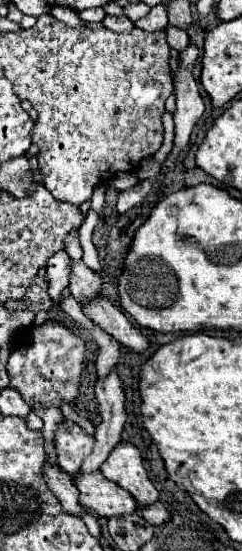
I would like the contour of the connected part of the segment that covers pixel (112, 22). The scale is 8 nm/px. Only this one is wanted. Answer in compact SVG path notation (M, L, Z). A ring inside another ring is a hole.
M106 16L104 26L112 32L130 32L134 28L134 22L128 16Z

